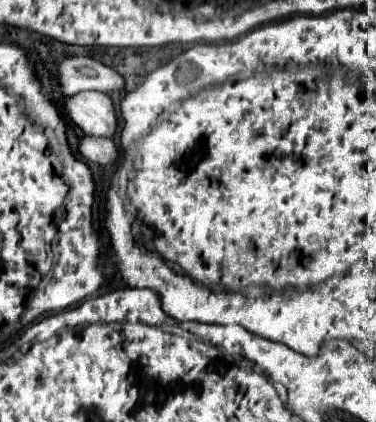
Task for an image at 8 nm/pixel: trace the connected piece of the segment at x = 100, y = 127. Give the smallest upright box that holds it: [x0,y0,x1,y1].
[65,93,117,137]

